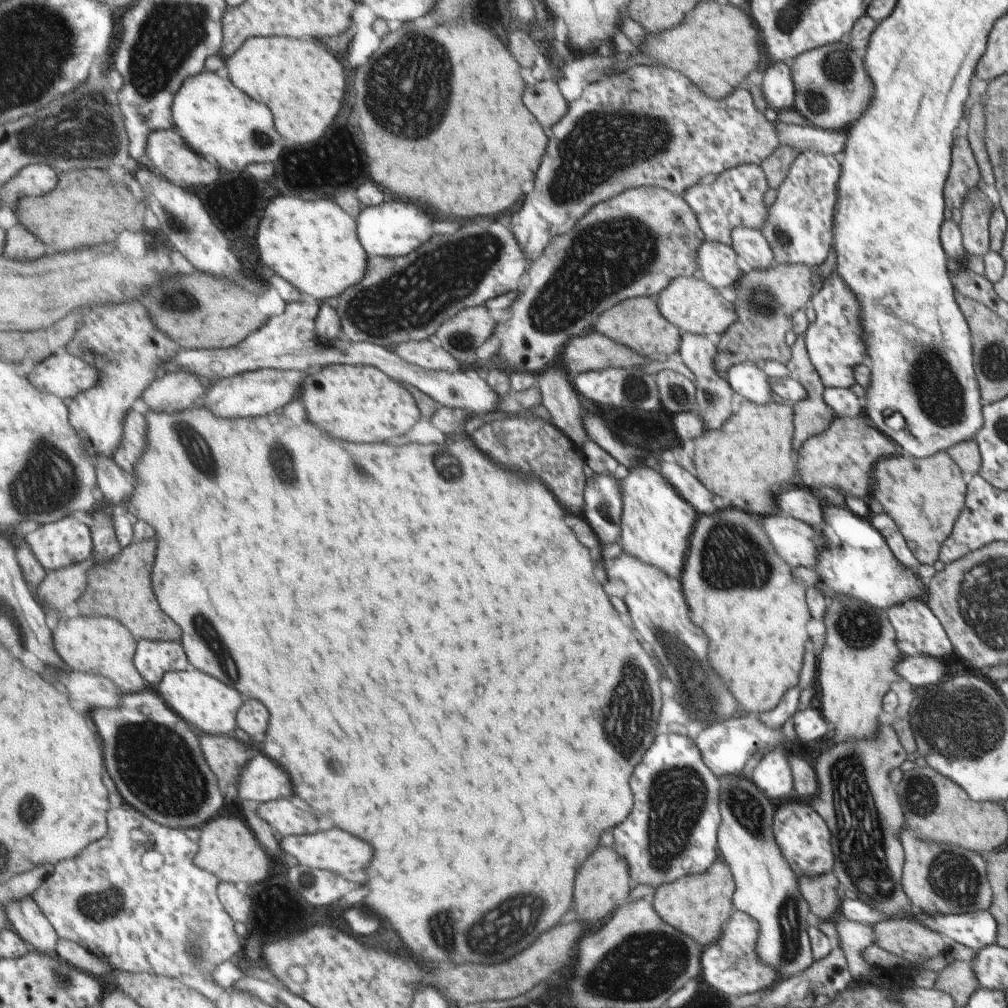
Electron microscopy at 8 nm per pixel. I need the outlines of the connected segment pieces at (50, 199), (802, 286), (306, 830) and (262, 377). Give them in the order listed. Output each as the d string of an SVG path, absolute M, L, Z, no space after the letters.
M98 168L76 169L59 174L59 183L55 190L43 196L25 196L19 200L19 208L14 210L17 223L24 224L29 231L35 233L49 248L55 252L71 250L75 246L89 246L101 242L115 242L123 230L139 232L143 224L143 216L147 212L147 200L137 196L124 182L117 184L114 178L105 170Z
M774 264L763 270L747 269L738 280L737 296L733 305L736 309L736 322L725 331L716 345L714 369L726 381L730 366L739 363L760 365L765 361L777 361L782 365L791 359L791 348L785 344L785 333L791 328L789 310L803 309L811 296L811 272L805 265Z
M279 799L263 803L257 808L257 814L271 826L279 839L319 832L319 824L313 812L309 814L307 810L301 810L293 804L293 800Z
M257 369L215 381L209 386L208 393L200 404L210 408L216 415L234 419L241 417L260 417L279 412L289 402L300 398L303 392L301 384L287 382L287 372L277 369Z

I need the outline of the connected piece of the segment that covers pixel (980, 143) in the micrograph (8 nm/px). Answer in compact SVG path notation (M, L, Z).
M977 100L977 104L971 108L971 118L969 118L969 128L966 134L968 143L971 145L972 152L980 171L980 180L983 180L987 186L994 186L994 174L986 146L984 145L984 104Z

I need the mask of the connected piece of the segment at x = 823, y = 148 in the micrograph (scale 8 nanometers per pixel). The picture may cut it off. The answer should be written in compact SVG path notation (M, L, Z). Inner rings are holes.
M776 124L776 135L781 144L788 144L801 151L816 150L824 155L835 156L844 150L847 130L828 131L813 125L800 127L797 125Z

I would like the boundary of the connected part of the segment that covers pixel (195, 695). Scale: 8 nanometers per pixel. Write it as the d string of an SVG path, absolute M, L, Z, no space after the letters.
M195 668L171 671L156 689L179 716L203 734L231 735L238 727L238 712L243 706L241 692L209 673Z

